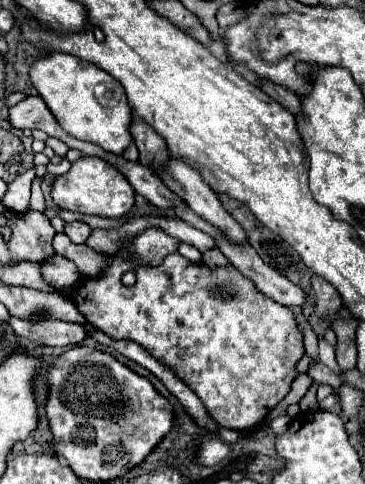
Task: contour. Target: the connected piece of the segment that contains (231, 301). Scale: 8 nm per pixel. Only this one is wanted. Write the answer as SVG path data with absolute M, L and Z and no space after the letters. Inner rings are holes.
M171 253L163 259L161 265L157 267L151 267L151 265L139 265L135 263L133 259L123 259L117 255L113 255L113 261L107 263L105 271L97 277L83 277L81 283L71 291L69 295L73 299L73 303L77 305L77 309L85 315L87 323L91 323L93 327L101 329L105 335L109 335L111 339L131 339L135 343L139 343L141 347L145 347L155 359L167 363L169 367L173 367L173 371L191 387L191 391L201 399L201 403L205 405L207 413L211 415L211 419L219 425L219 427L227 427L227 429L235 429L235 431L247 431L247 429L253 429L257 425L263 423L263 419L267 417L267 413L271 409L277 407L277 403L289 393L289 385L291 381L297 377L297 371L295 371L295 363L303 357L303 335L295 323L295 317L291 313L289 307L283 307L275 301L271 301L269 297L263 297L255 285L251 285L251 281L247 281L247 277L243 277L235 267L219 267L219 269L207 269L205 265L193 265L191 261L187 261L185 257L181 257L179 253ZM127 271L135 271L137 275L137 283L131 285L131 287L125 287L121 283L121 277L123 273Z

